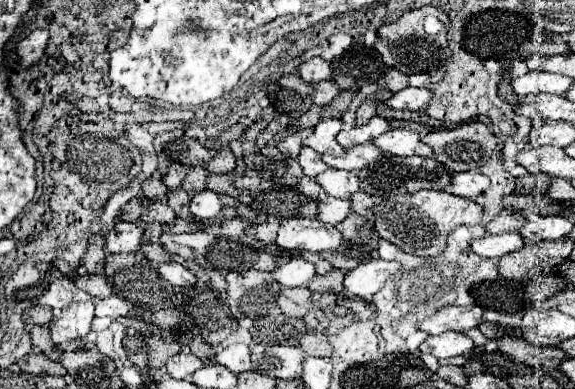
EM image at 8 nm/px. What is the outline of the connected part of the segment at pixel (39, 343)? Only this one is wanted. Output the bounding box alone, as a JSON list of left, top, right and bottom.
[29,325,57,353]

